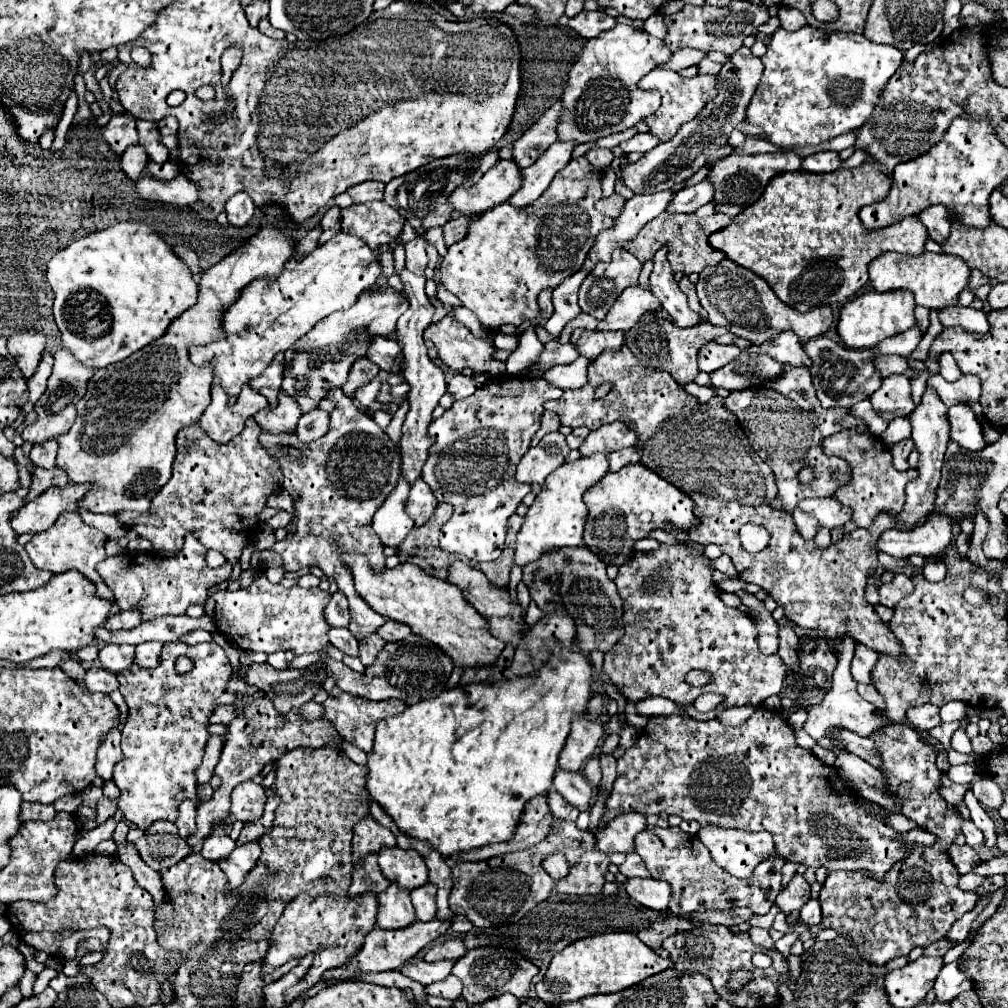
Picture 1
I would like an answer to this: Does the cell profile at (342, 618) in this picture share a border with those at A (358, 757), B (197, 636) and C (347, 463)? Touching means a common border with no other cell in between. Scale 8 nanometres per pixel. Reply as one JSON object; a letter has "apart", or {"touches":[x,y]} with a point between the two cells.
{"A":"apart","B":"apart","C":{"touches":[348,605]}}

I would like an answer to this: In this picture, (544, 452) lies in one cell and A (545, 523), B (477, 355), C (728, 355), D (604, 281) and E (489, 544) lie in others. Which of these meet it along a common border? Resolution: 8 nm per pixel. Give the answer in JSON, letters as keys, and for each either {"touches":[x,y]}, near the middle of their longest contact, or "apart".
{"A":{"touches":[553,471]},"B":"apart","C":"apart","D":"apart","E":{"touches":[516,469]}}

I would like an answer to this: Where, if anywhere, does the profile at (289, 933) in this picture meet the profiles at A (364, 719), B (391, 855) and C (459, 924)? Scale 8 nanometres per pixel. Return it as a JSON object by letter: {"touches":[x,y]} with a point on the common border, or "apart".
{"A":"apart","B":"apart","C":"apart"}

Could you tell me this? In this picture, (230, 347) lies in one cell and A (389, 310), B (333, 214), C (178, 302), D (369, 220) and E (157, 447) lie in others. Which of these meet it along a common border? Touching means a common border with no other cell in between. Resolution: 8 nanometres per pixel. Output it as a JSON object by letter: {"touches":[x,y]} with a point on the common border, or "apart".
{"A":{"touches":[325,316]},"B":{"touches":[330,239]},"C":"apart","D":{"touches":[361,239]},"E":{"touches":[221,326]}}

